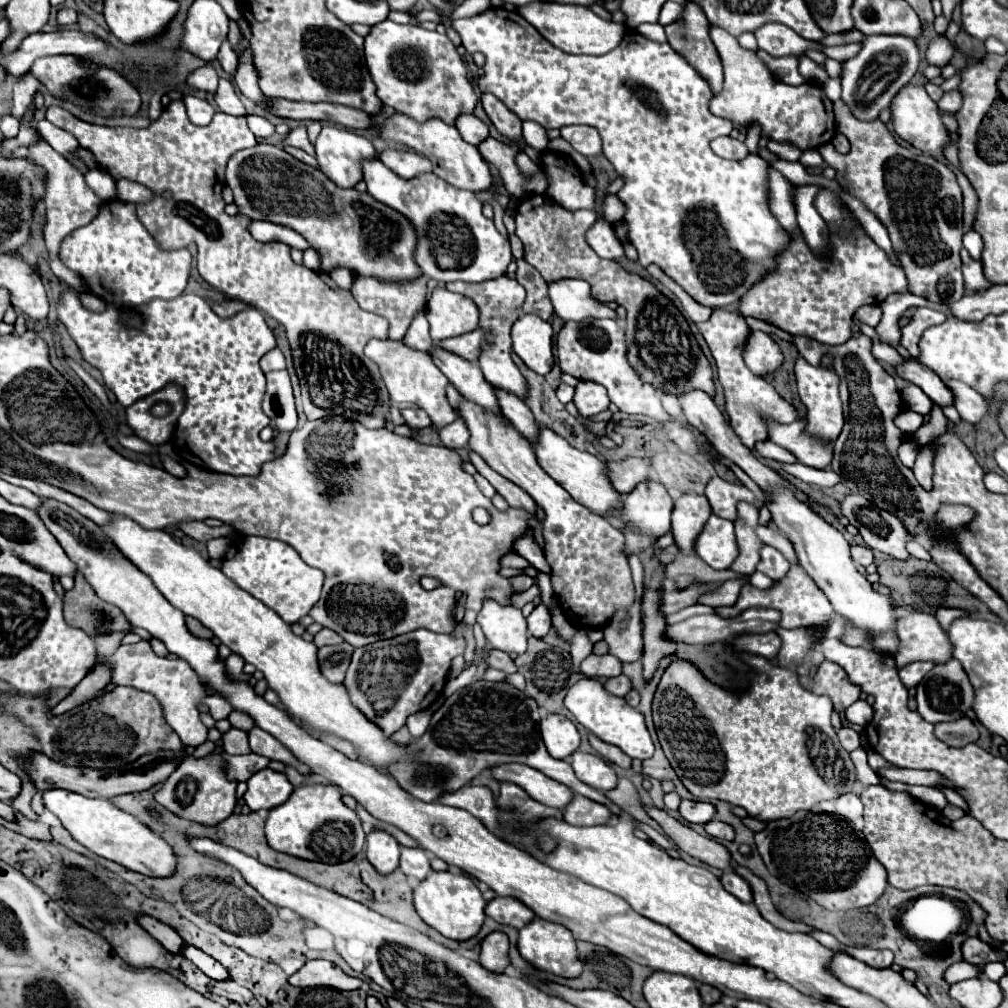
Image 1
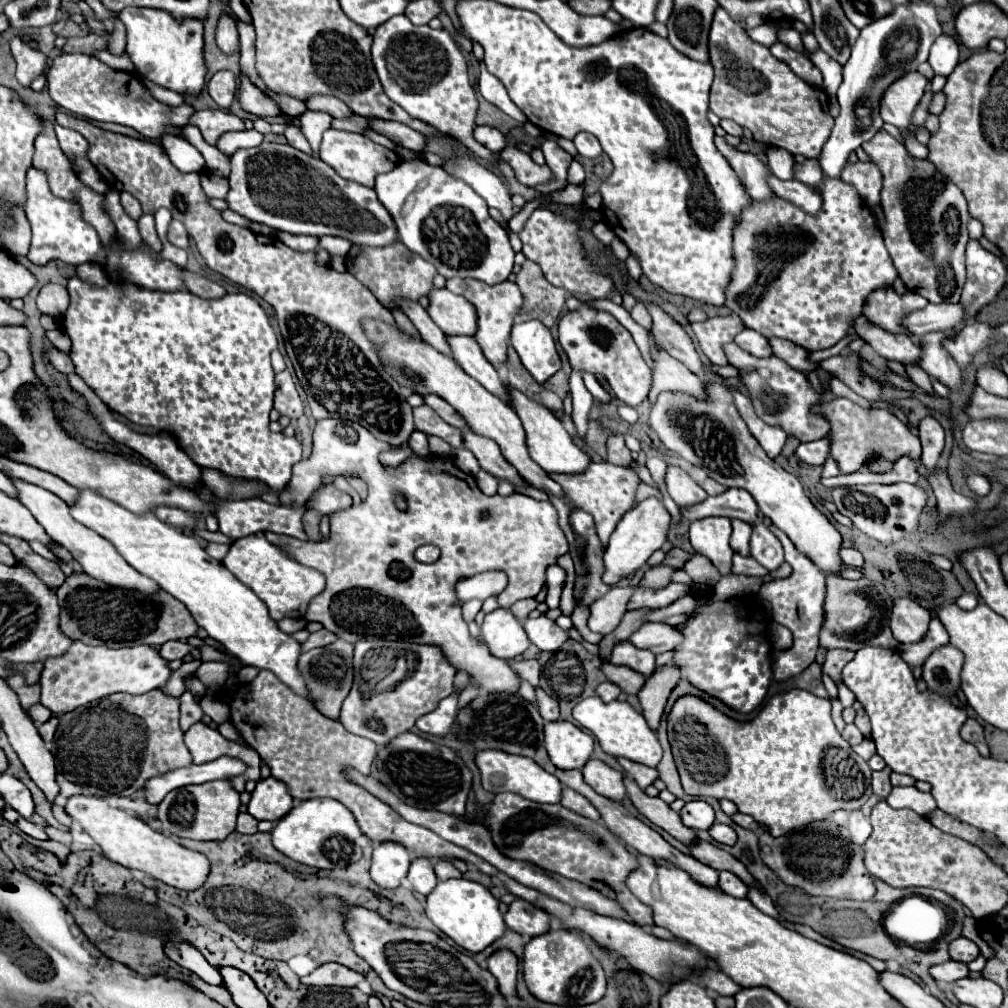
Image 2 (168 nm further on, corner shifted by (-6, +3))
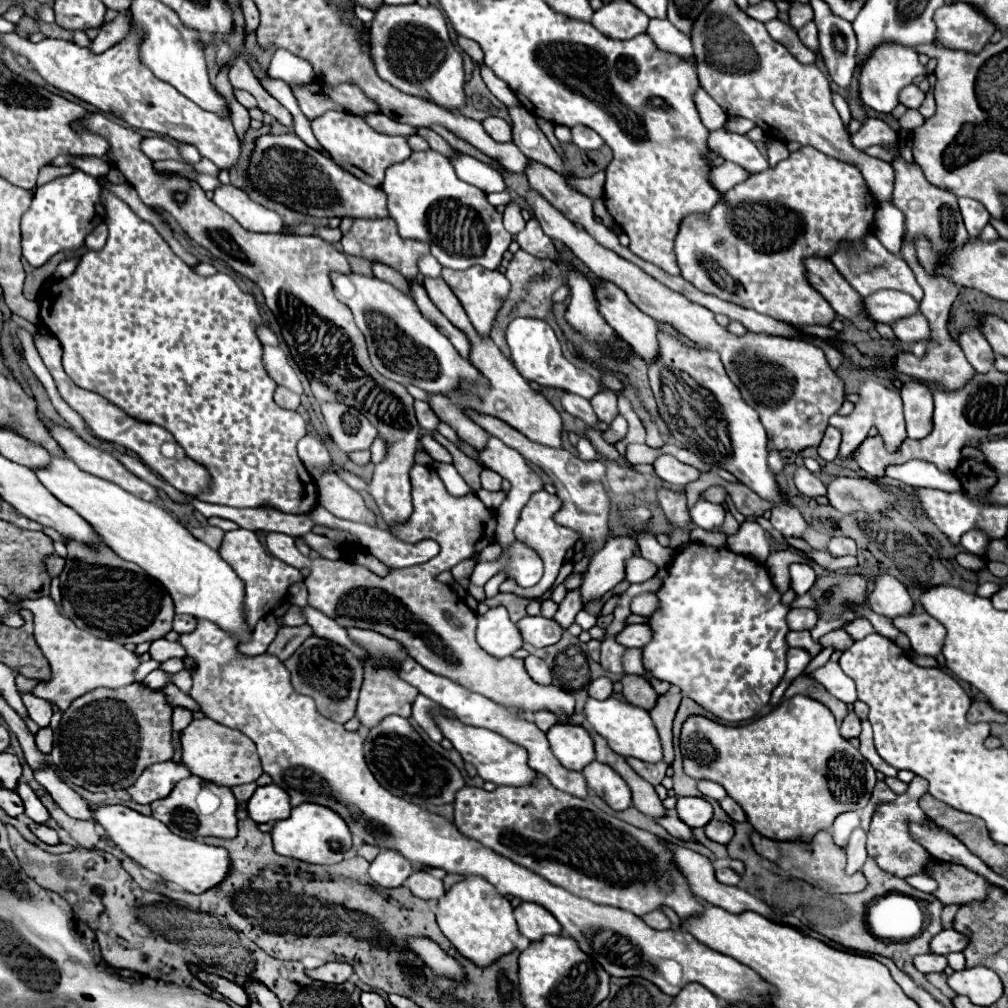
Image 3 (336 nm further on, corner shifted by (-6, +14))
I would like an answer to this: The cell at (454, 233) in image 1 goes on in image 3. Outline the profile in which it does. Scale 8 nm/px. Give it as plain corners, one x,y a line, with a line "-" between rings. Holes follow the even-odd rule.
432,149
412,153
406,161
386,169
382,189
388,195
388,213
400,229
400,237
438,243
438,255
434,257
442,267
500,267
500,261
512,243
512,235
504,229
502,215
488,203
486,193
462,181
448,157

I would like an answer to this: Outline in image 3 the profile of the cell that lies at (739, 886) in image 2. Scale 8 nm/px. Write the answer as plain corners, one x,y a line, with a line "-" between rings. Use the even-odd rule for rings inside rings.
724,867
724,869
718,869
716,871
716,879
724,885
738,885
740,883
740,875
734,873
730,867

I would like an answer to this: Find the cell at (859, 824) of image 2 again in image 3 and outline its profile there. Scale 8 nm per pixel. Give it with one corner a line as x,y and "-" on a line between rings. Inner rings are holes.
856,829
850,837
850,843
846,847
846,857
848,857
848,867
846,873
854,875
862,871
862,865
866,861
866,833
862,829

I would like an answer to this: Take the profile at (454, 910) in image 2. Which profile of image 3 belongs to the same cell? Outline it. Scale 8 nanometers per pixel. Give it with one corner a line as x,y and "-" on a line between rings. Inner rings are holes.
480,877
462,879
450,891
446,891
444,899
438,901
436,919
446,939
462,957
470,959
476,967
488,967
500,957
512,953
516,949
514,939
520,935
510,901
502,897
494,885

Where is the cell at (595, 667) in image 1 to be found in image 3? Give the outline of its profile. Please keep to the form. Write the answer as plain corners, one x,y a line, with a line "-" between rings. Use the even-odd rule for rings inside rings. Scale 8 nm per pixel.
626,675
622,681
622,693
624,693
624,699
634,705
634,707
640,707
644,711
650,711
652,705
656,705
658,701
658,695
656,691
652,689
652,685
648,681
644,681
642,677
638,675

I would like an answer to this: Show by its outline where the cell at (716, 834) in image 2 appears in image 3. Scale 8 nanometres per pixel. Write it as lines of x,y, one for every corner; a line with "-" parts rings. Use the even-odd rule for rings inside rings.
712,819
712,821
704,827
704,831
706,831
706,837
708,837
710,841
722,843
722,845
726,845
726,843
732,839
732,833
734,833
734,829
732,829
730,823
722,823
722,821
716,821
716,819

